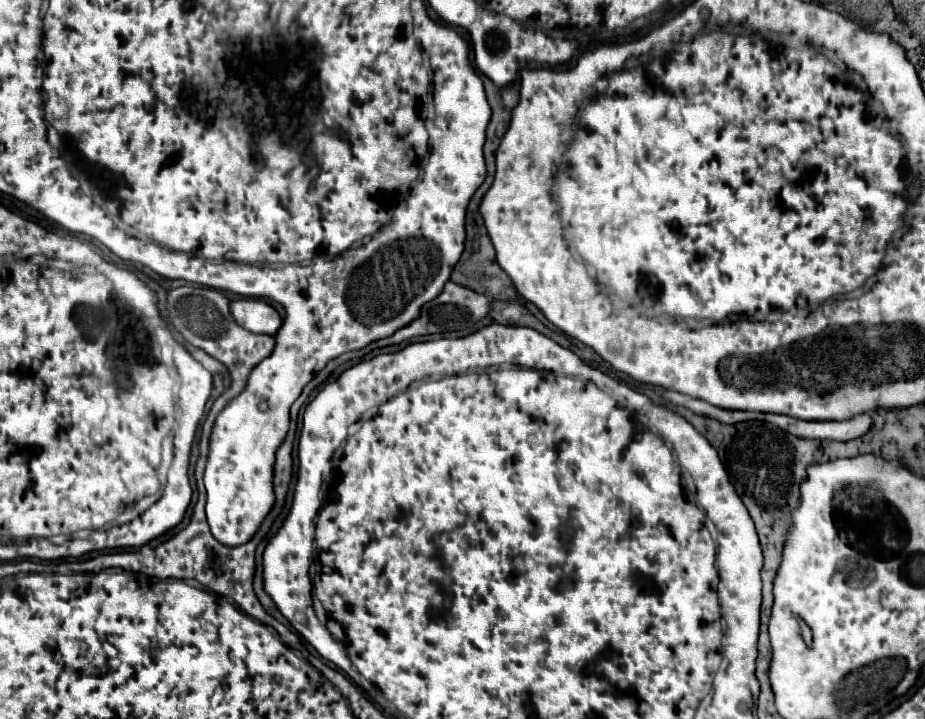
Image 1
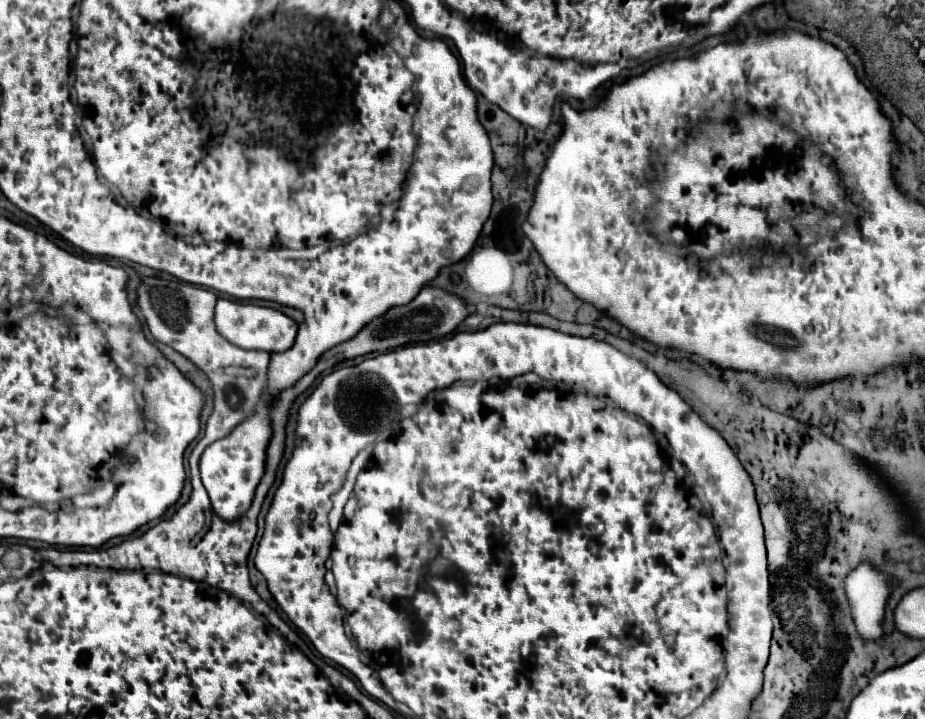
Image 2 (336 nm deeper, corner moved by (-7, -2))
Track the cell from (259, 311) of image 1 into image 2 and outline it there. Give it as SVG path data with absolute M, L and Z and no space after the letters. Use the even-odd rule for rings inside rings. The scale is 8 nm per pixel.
M218 299L216 309L214 309L214 325L218 333L226 341L230 341L236 347L242 349L258 349L258 351L268 351L268 353L282 353L288 351L294 345L298 325L284 313L270 309L270 307L260 307L252 303L238 303L230 299Z

